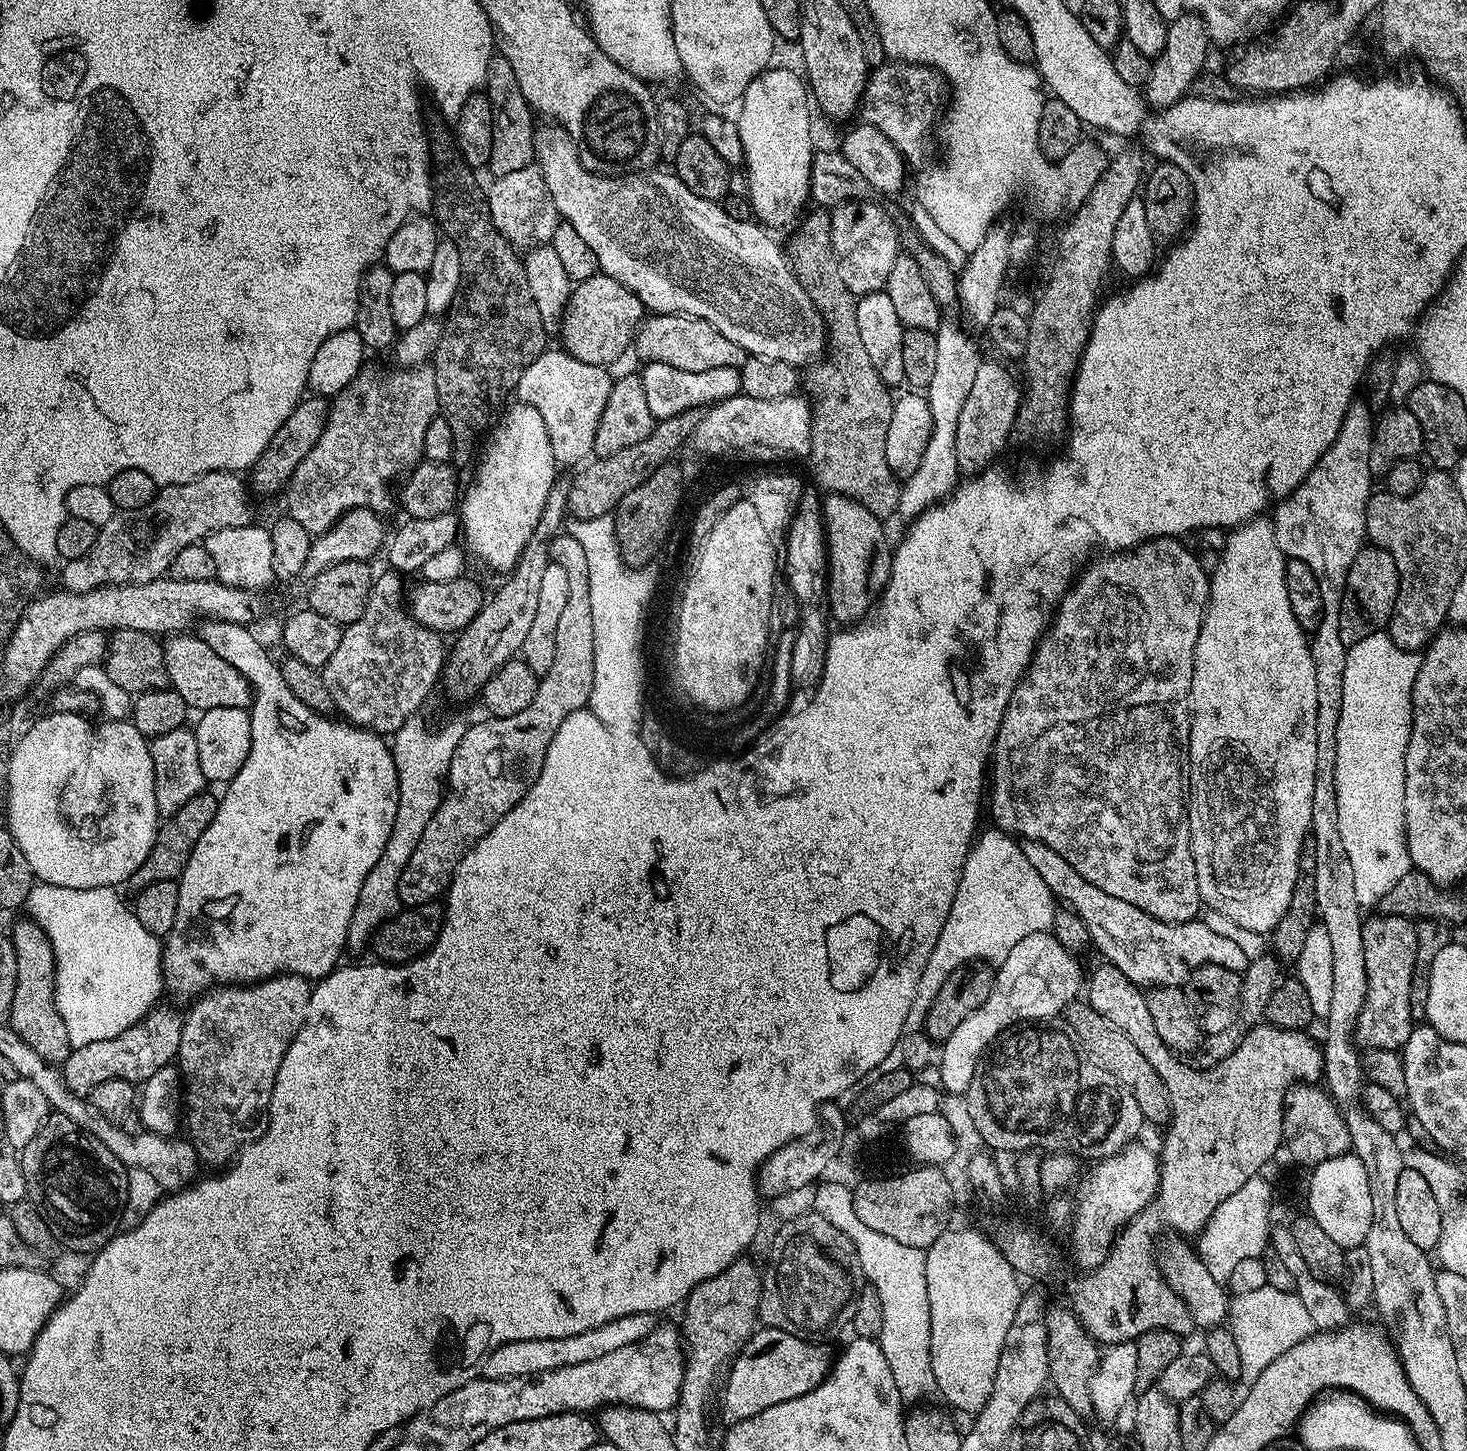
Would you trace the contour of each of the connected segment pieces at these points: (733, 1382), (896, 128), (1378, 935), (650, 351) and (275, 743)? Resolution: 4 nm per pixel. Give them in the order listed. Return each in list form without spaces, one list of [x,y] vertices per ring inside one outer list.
[[[767,1326],[757,1327],[749,1340],[744,1343],[744,1349],[736,1355],[722,1384],[724,1408],[732,1415],[731,1419],[745,1420],[754,1414],[762,1414],[762,1410],[770,1410],[770,1406],[778,1406],[778,1402],[793,1400],[817,1388],[823,1380],[827,1380],[834,1363],[833,1353],[828,1353],[824,1347],[823,1343],[803,1340],[794,1334],[786,1334],[786,1330]]]
[[[885,62],[879,67],[873,67],[864,85],[862,101],[862,120],[865,124],[873,124],[898,150],[903,154],[909,165],[923,165],[928,156],[928,139],[933,139],[934,129],[942,116],[946,104],[946,81],[934,68],[926,68],[923,64],[906,64],[903,62]]]
[[[1375,914],[1362,926],[1362,950],[1366,954],[1368,989],[1362,1014],[1356,1019],[1354,1037],[1361,1049],[1403,1049],[1410,1038],[1414,1021],[1410,1014],[1411,972],[1415,968],[1416,924],[1406,916]]]
[[[679,312],[652,314],[636,329],[634,353],[640,362],[665,364],[678,370],[718,370],[743,368],[746,353],[742,346],[730,342],[726,334],[717,330],[715,323],[700,316],[686,316]]]
[[[276,663],[272,670],[258,670],[258,672],[254,672],[252,668],[248,668],[245,677],[254,689],[250,705],[250,754],[246,754],[246,762],[242,762],[242,770],[238,770],[238,774],[234,774],[234,778],[227,781],[225,788],[228,789],[225,790],[224,796],[221,795],[219,797],[220,805],[214,814],[214,822],[210,822],[210,826],[206,826],[202,838],[198,838],[198,846],[194,846],[194,850],[190,854],[190,862],[186,862],[186,870],[180,875],[178,881],[180,886],[178,890],[178,918],[162,944],[162,951],[164,953],[164,986],[169,993],[172,991],[176,996],[192,996],[191,998],[196,998],[217,986],[226,984],[257,984],[259,980],[271,980],[273,976],[302,976],[309,982],[319,982],[331,974],[341,963],[340,955],[346,952],[348,948],[348,927],[354,918],[354,906],[358,906],[358,894],[362,894],[362,882],[366,882],[366,874],[370,874],[370,870],[374,870],[374,866],[378,866],[378,858],[382,858],[382,854],[386,850],[386,842],[390,838],[390,830],[394,830],[394,818],[398,814],[398,770],[394,766],[394,758],[392,757],[389,741],[381,733],[370,732],[367,728],[357,728],[355,724],[345,722],[340,718],[331,720],[333,718],[331,715],[315,712],[310,706],[306,706],[306,702],[300,701],[299,698],[294,698],[290,686],[286,686],[286,678],[282,678],[279,663]]]

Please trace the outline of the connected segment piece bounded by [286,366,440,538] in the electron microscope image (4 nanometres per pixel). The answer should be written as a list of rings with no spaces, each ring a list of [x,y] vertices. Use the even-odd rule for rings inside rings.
[[[371,366],[361,368],[352,383],[331,401],[322,438],[318,438],[314,450],[302,458],[302,462],[292,472],[292,479],[287,481],[287,515],[292,516],[294,522],[306,526],[314,538],[330,530],[334,522],[355,508],[371,508],[374,512],[387,514],[392,504],[394,508],[394,488],[391,488],[391,484],[395,485],[424,460],[426,429],[440,415],[434,370],[430,366],[400,366],[397,369],[397,372],[383,372]]]

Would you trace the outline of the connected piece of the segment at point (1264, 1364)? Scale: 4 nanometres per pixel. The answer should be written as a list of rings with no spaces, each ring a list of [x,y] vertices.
[[[1268,1285],[1254,1293],[1237,1294],[1231,1299],[1228,1328],[1240,1353],[1239,1379],[1246,1386],[1253,1384],[1275,1358],[1298,1346],[1298,1342],[1311,1336],[1314,1331],[1310,1314],[1306,1306],[1302,1306],[1302,1298],[1298,1298],[1295,1292],[1275,1290]]]

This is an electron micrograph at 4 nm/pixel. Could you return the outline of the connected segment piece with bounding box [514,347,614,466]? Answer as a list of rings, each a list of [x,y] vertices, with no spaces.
[[[549,347],[538,358],[534,358],[530,366],[526,366],[514,392],[520,395],[517,397],[523,403],[534,406],[538,414],[542,414],[557,465],[579,465],[593,455],[594,434],[598,434],[598,422],[602,418],[602,410],[606,410],[614,376],[608,373],[611,371],[607,367],[587,364],[569,352],[556,348]]]

